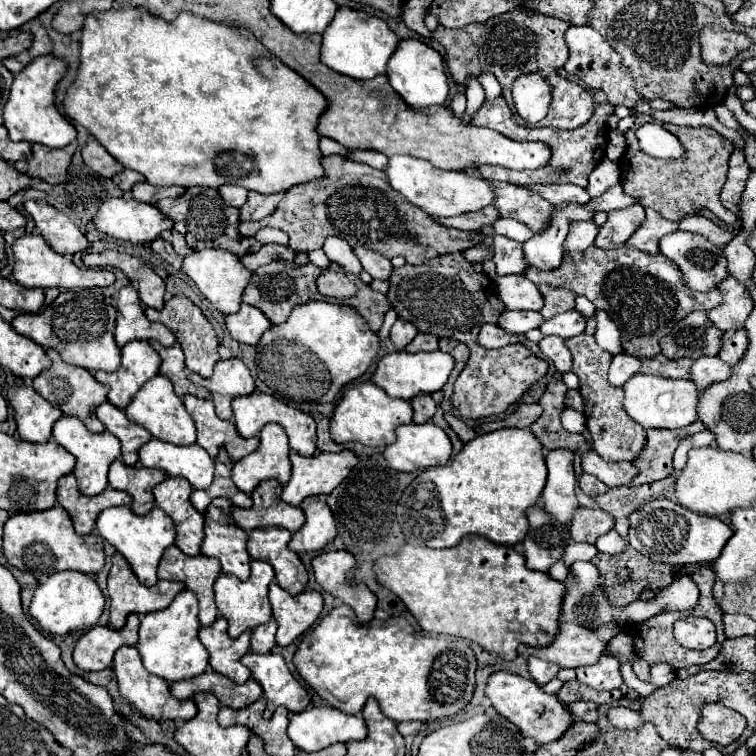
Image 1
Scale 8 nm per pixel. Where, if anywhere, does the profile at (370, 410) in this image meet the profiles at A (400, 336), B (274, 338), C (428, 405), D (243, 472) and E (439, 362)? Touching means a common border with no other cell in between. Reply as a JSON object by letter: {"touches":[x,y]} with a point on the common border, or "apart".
{"A":"apart","B":{"touches":[340,391]},"C":{"touches":[412,410]},"D":"apart","E":{"touches":[386,392]}}

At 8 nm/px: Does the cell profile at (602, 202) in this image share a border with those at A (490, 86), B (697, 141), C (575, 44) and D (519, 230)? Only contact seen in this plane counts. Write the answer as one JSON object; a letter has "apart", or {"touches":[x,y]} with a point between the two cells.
{"A":"apart","B":{"touches":[627,194]},"C":"apart","D":"apart"}

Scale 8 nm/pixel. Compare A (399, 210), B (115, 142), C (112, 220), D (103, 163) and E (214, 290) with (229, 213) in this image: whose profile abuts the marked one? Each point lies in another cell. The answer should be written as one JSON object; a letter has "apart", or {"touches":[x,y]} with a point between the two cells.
{"A":{"touches":[243,235]},"B":{"touches":[202,185]},"C":{"touches":[165,216]},"D":"apart","E":{"touches":[217,248]}}

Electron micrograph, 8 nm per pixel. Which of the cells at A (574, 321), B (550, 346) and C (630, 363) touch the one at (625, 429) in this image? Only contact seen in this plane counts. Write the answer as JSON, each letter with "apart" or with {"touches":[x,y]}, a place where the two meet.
{"A":{"touches":[575,335]},"B":{"touches":[570,353]},"C":{"touches":[607,375]}}

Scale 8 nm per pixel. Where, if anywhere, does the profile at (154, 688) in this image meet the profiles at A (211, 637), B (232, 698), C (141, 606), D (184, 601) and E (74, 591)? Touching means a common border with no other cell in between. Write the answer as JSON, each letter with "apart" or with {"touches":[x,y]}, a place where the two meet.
{"A":"apart","B":{"touches":[175,697]},"C":"apart","D":{"touches":[147,670]},"E":"apart"}

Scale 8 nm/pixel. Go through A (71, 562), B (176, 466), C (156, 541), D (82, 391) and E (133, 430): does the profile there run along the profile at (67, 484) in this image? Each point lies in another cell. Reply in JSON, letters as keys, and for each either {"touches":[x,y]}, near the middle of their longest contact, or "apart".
{"A":{"touches":[72,522]},"B":"apart","C":{"touches":[103,511]},"D":"apart","E":"apart"}

